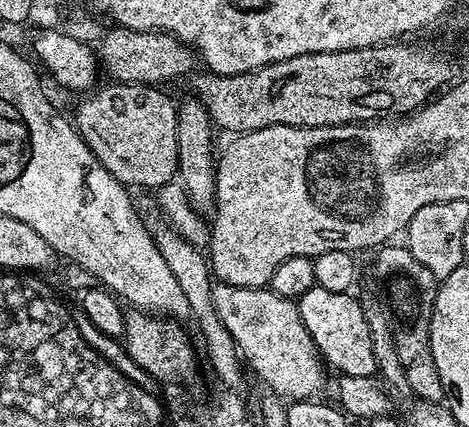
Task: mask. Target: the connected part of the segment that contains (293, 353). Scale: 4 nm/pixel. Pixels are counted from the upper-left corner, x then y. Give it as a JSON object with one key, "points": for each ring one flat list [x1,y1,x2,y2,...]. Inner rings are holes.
{"points":[[221,282,213,286,212,296,214,309,236,343,236,350,240,352,243,362,250,371,252,366,253,373,272,390,269,392,273,396,284,401,316,399,319,396,326,367,321,360,320,350,314,345,310,333,306,333,306,325,302,325,297,300,278,297,278,293,274,293,268,287,232,287,229,283]]}

